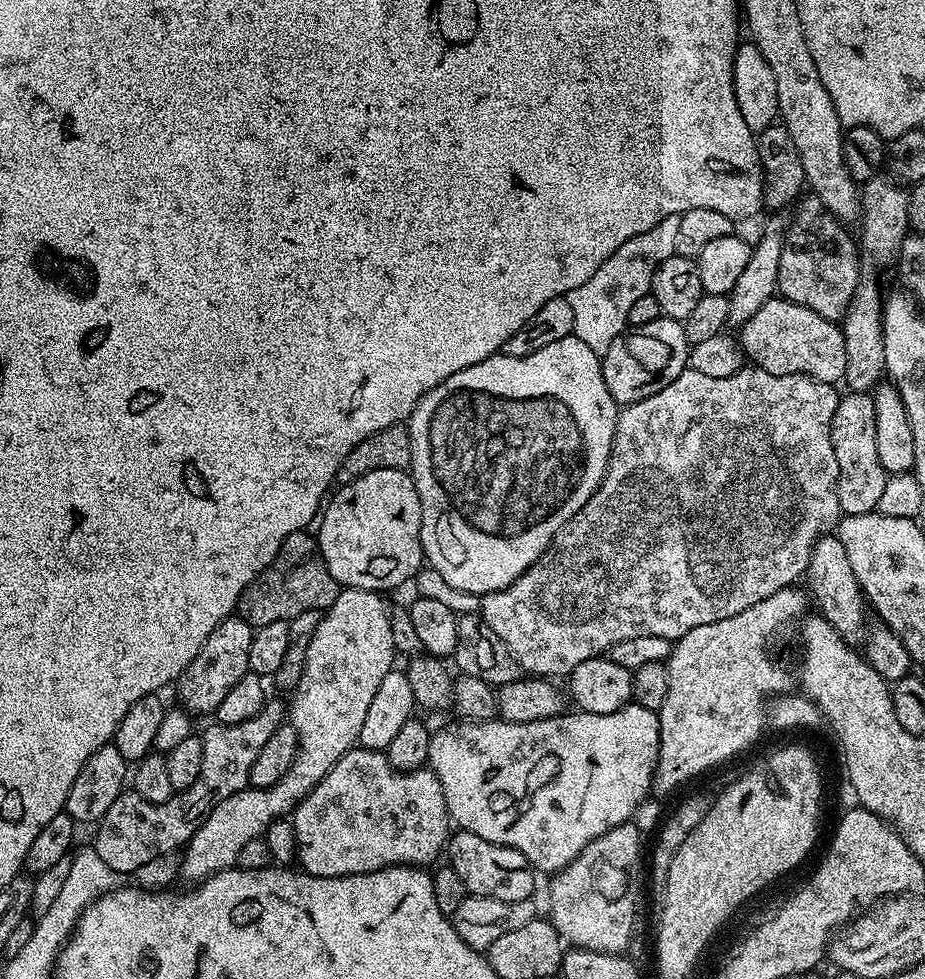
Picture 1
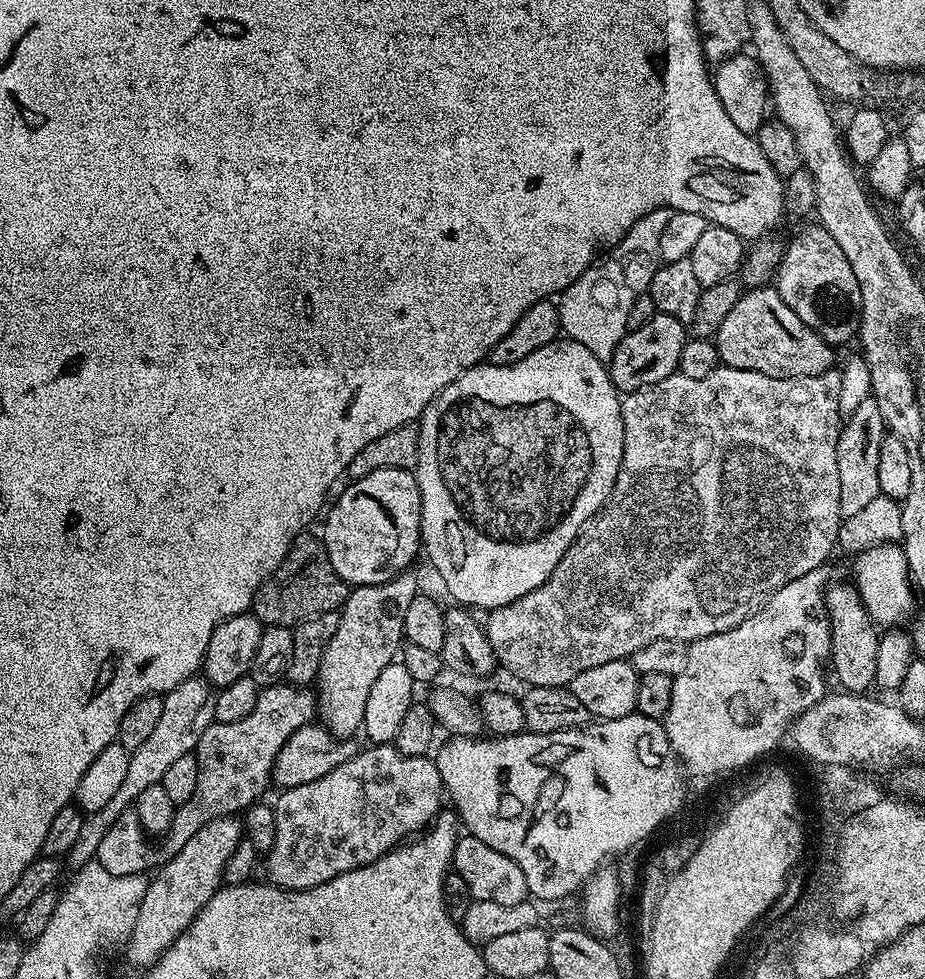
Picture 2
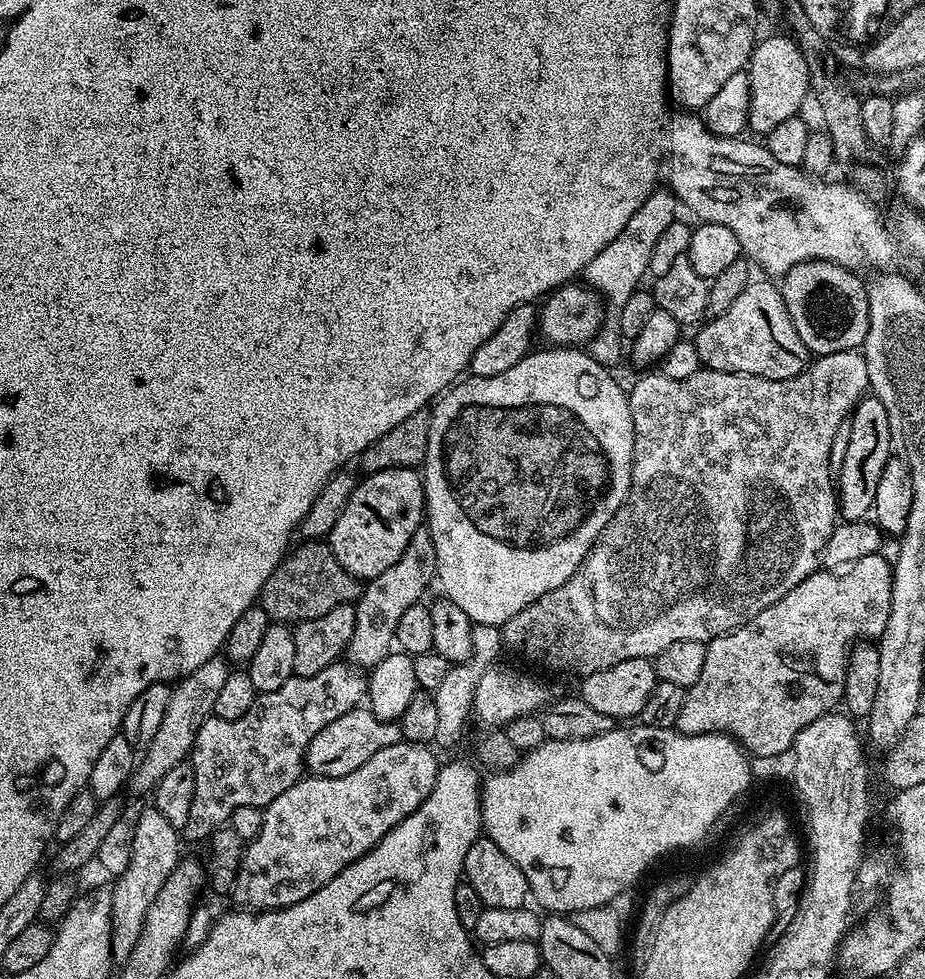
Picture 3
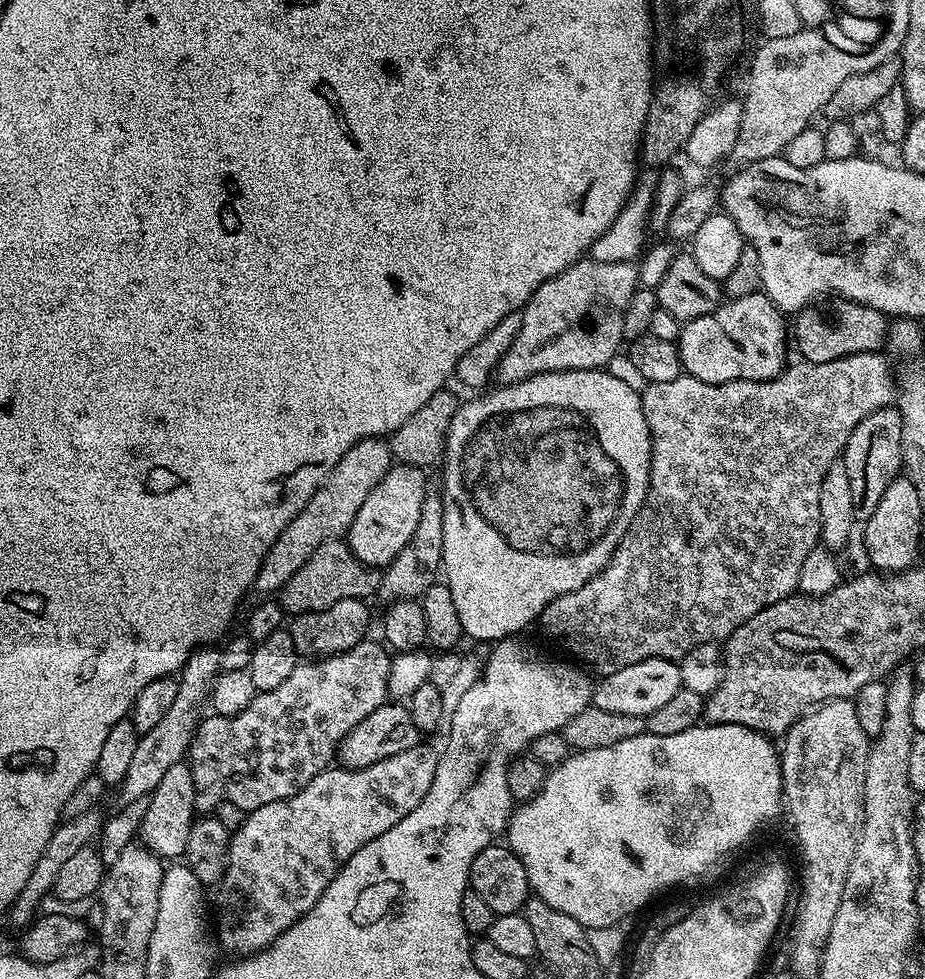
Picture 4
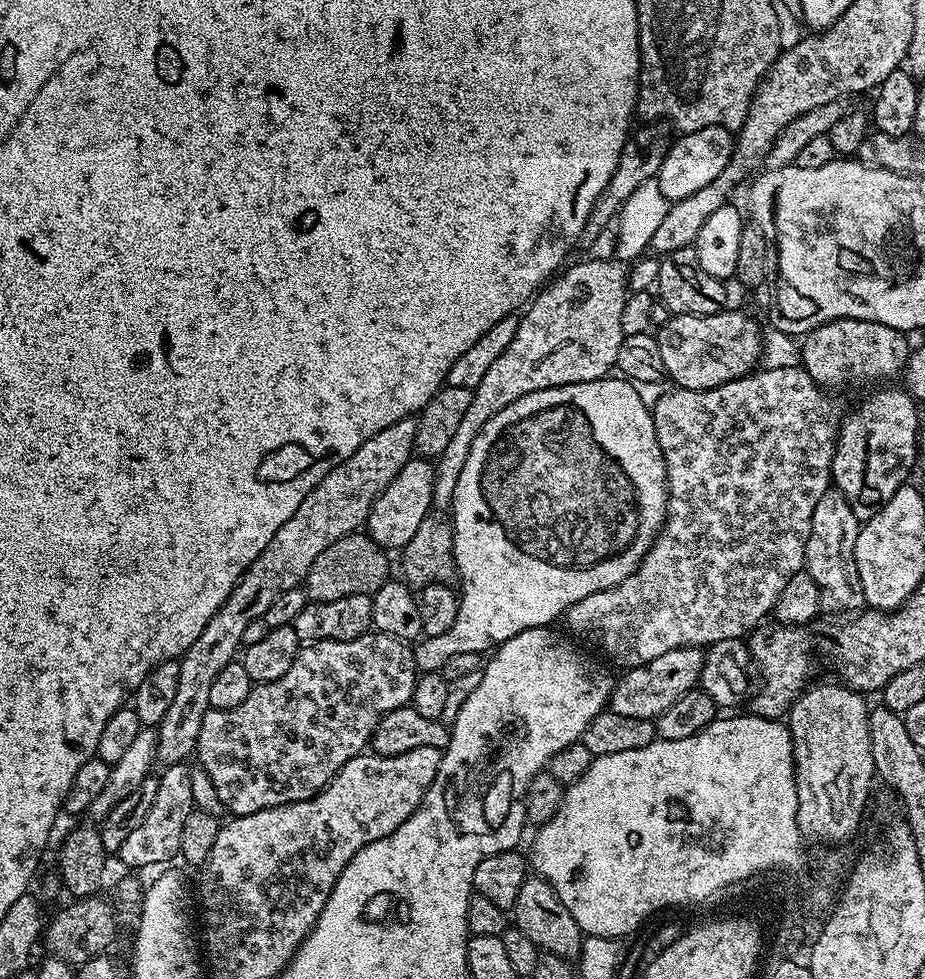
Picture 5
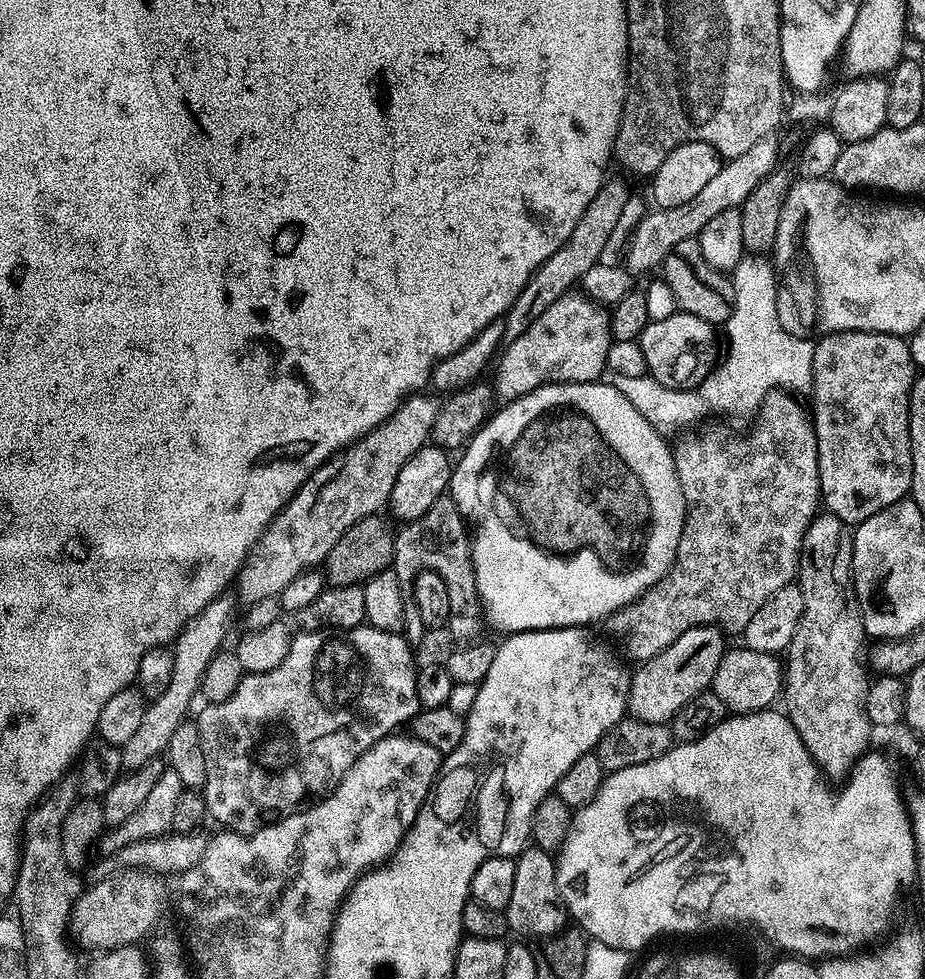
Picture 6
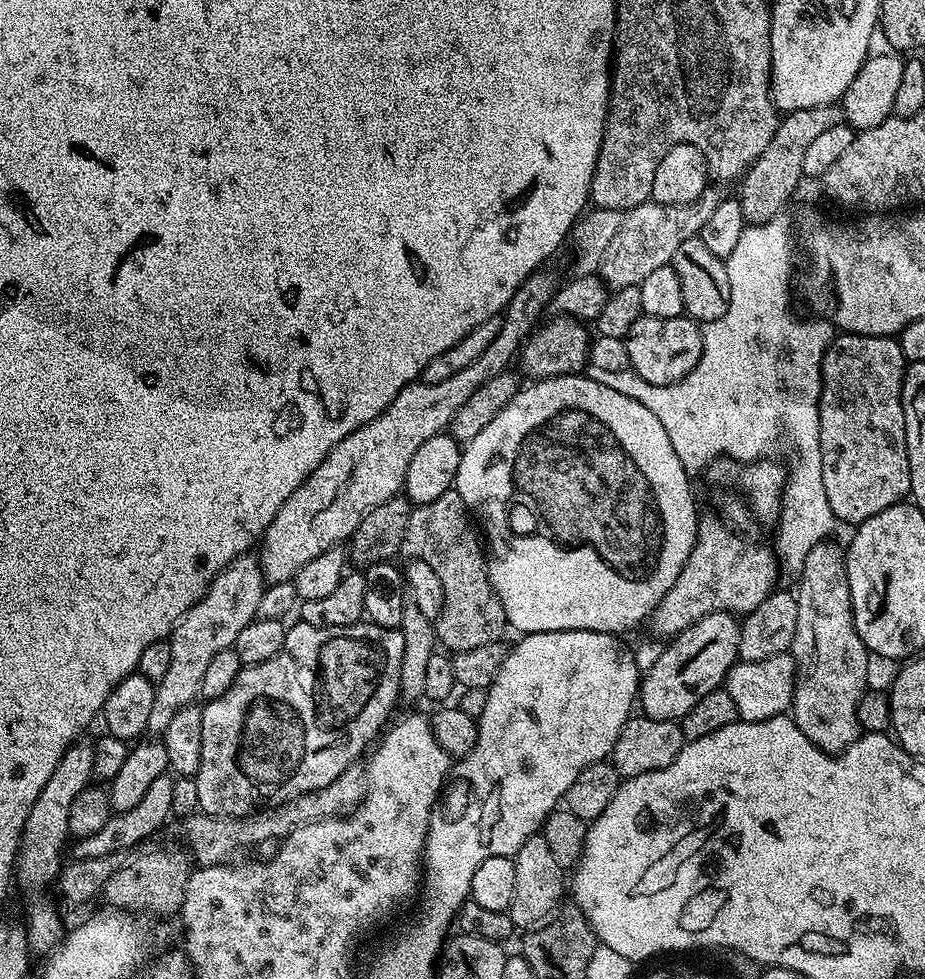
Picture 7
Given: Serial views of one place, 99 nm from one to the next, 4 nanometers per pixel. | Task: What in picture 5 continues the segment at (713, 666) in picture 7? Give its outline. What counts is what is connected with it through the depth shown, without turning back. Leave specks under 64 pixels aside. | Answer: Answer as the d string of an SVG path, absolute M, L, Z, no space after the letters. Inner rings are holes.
M703 647L679 648L670 650L666 654L658 654L658 658L639 664L637 668L627 669L621 675L624 677L621 680L617 679L612 685L611 712L622 714L625 718L646 718L655 721L656 716L662 714L662 710L666 710L666 706L678 702L682 694L699 685L704 654Z

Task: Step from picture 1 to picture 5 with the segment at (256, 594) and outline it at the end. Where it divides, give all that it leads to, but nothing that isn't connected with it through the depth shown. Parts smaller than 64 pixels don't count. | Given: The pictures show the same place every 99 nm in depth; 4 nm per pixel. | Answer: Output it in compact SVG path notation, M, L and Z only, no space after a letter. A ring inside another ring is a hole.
M360 530L351 532L326 546L326 550L314 558L314 566L304 575L303 590L311 602L334 602L338 598L350 598L350 594L371 596L390 578L388 556L371 536Z

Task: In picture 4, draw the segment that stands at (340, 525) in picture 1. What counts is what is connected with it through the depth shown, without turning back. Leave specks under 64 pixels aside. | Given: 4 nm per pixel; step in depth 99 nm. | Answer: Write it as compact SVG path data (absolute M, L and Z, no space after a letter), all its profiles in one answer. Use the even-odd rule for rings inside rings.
M396 464L388 471L386 478L382 478L382 482L370 490L346 537L350 550L364 564L377 570L383 569L408 545L414 535L414 526L418 526L422 498L426 498L430 487L430 481L424 476L427 476L425 469Z

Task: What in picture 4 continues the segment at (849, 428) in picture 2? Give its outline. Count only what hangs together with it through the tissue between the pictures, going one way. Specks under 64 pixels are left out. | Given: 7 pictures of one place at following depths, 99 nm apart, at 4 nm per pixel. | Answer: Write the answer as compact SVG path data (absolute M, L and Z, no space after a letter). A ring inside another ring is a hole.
M889 406L862 418L862 422L858 422L858 426L850 434L842 459L846 466L846 475L850 478L850 494L854 497L854 514L857 521L866 521L870 514L874 514L886 486L890 486L890 482L894 482L894 478L901 475L904 466L903 425L899 407Z

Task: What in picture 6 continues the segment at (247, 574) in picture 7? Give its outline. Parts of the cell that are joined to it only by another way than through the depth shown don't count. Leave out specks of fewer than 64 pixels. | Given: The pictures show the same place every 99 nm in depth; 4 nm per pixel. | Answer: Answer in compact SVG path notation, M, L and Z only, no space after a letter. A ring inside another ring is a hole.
M231 595L218 597L207 604L176 637L172 648L174 674L170 674L170 686L166 686L160 697L145 707L138 730L120 748L120 758L125 769L141 768L167 753L170 738L180 724L185 723L187 716L184 715L187 714L192 699L197 699L202 674L206 674L210 658L214 658L225 647L224 639L227 638L228 627L232 624L232 604L234 605L234 600Z

